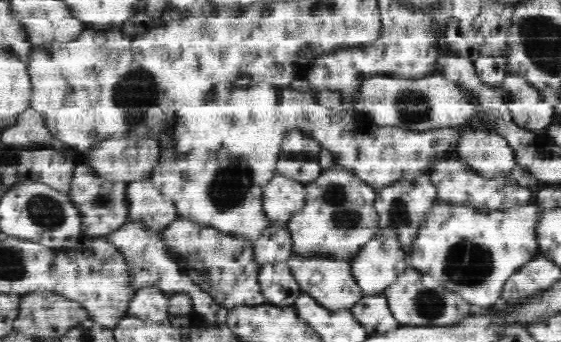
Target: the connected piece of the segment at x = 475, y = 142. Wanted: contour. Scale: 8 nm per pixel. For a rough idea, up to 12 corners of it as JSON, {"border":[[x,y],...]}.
{"border":[[491,128],[464,132],[454,150],[476,173],[510,178],[517,165]]}

